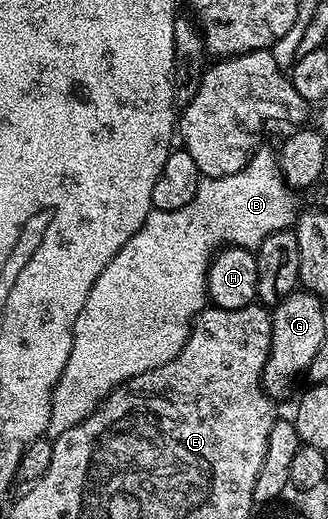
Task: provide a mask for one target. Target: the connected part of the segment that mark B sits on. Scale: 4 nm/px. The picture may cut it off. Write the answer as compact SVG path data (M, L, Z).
M260 149L241 173L216 179L200 178L197 193L193 193L193 201L189 201L189 205L172 211L152 209L141 229L137 229L137 233L125 241L117 257L105 265L101 277L97 277L89 289L89 297L85 297L85 305L73 329L69 361L65 361L65 369L51 395L46 434L54 437L65 433L65 429L73 429L73 425L91 414L116 387L149 369L157 369L157 365L165 365L165 361L173 361L186 345L195 318L208 306L207 270L216 251L224 247L254 249L269 237L269 233L294 228L301 214L295 195L296 192L283 180L276 152Z

